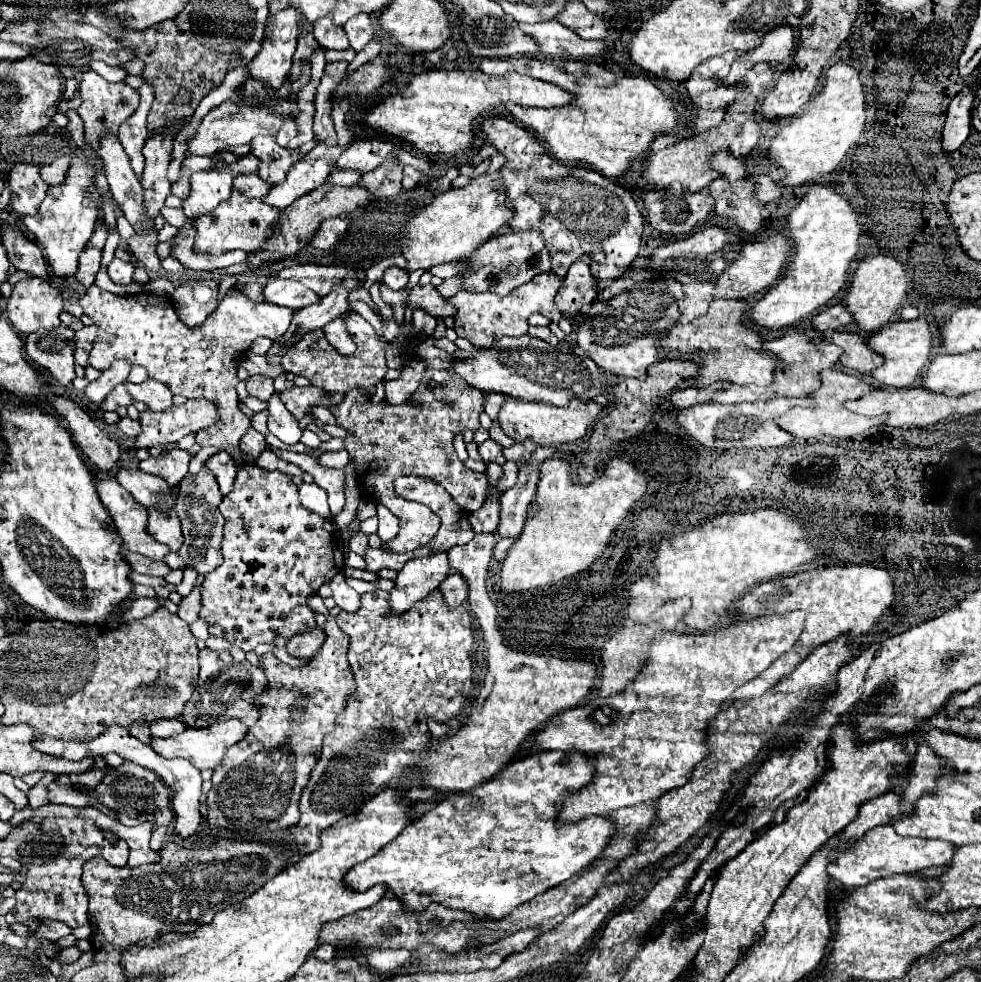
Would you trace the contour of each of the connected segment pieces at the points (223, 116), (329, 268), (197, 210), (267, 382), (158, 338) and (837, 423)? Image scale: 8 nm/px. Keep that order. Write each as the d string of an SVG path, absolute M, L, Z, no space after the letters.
M236 97L224 101L222 105L214 107L208 115L202 119L200 129L196 133L194 139L188 141L188 153L192 155L204 155L204 157L212 157L220 151L226 151L234 145L242 145L242 143L250 143L256 135L278 135L280 125L286 119L296 121L298 119L298 101L290 101L290 99L282 99L278 103L272 105L272 109L266 107L252 107L252 105L242 105L240 101L236 101Z
M302 263L294 267L284 267L278 273L268 275L268 281L276 279L288 279L288 281L298 281L318 293L320 297L340 281L340 277L348 277L348 269L342 265L314 265L314 263Z
M244 155L238 163L226 165L222 171L198 171L190 177L190 197L182 201L188 219L210 213L220 201L228 199L232 193L232 177L238 173L258 173L260 159L254 155Z
M252 375L248 381L246 381L246 387L248 387L248 393L258 397L258 399L264 399L268 401L270 395L274 393L274 381L270 377L264 377L264 375Z
M90 285L84 297L80 297L80 305L84 313L100 327L88 359L94 369L106 371L112 361L128 359L134 365L146 367L150 377L168 385L174 395L184 395L190 399L214 399L220 409L220 421L218 425L200 431L196 439L202 447L214 445L220 451L230 453L234 461L242 463L238 441L250 429L250 417L238 409L238 359L256 337L268 337L274 341L278 335L284 335L292 323L290 309L268 302L253 302L243 292L232 290L218 305L218 309L202 323L202 327L188 329L178 319L172 303L154 293L120 297L100 289L98 285Z
M826 369L820 375L822 375L822 387L812 395L816 401L816 407L814 409L790 409L786 415L780 417L780 425L784 425L784 429L788 429L788 433L796 433L796 437L800 437L800 439L802 437L804 439L816 439L816 437L846 439L846 437L860 435L860 433L872 429L874 425L878 425L874 419L856 415L846 409L848 401L858 401L866 393L872 393L876 389L874 385L866 383L864 379L860 379L856 375L838 371L838 369Z

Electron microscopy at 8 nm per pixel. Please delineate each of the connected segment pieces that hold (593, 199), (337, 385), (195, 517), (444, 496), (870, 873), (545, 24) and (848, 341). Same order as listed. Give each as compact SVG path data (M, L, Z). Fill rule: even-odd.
M486 119L482 121L482 131L488 137L488 143L494 145L506 157L506 165L502 167L502 189L508 193L508 201L512 201L512 209L516 209L516 217L508 223L512 229L538 229L544 233L544 241L548 241L552 273L564 277L568 267L582 257L584 253L592 255L592 275L598 279L616 279L622 277L628 265L638 257L640 239L644 231L644 219L632 199L632 193L618 183L616 179L600 177L586 167L564 165L550 157L548 149L536 139L534 133L516 125L508 119Z
M352 315L348 319L348 331L354 337L354 343L358 345L356 353L350 357L342 357L342 355L334 355L332 345L328 345L322 329L312 329L310 333L306 333L296 345L292 345L286 355L282 357L282 367L288 373L294 375L302 375L306 377L312 385L320 387L320 389L328 389L328 391L338 391L338 393L348 393L350 389L366 389L366 391L374 391L376 383L386 375L386 359L384 359L384 351L388 347L388 343L384 343L376 331L372 329L370 323L366 323L360 315Z
M206 465L196 475L188 473L178 485L174 511L180 517L182 533L184 533L184 543L178 553L182 555L184 565L196 569L198 575L210 573L212 569L216 569L216 565L220 565L220 543L222 543L222 527L224 527L224 517L218 511L220 501L222 501L222 493L218 489L216 477L214 473L208 471Z
M410 475L410 477L404 477L404 479L406 479L406 481L402 481L402 483L406 485L406 491L408 491L408 493L396 493L396 495L398 495L398 497L404 497L404 499L410 499L410 501L418 501L418 503L430 507L430 509L440 517L440 521L442 521L440 531L436 533L436 537L434 537L426 547L412 551L412 553L414 553L412 557L426 557L426 555L432 555L432 553L436 553L436 551L448 551L450 547L454 547L454 545L464 545L464 543L468 543L468 541L474 537L474 529L472 529L472 525L470 525L470 513L464 513L464 509L460 509L460 507L452 501L452 497L444 491L444 487L436 485L434 481L430 481L430 479L426 479L426 477L414 477L414 475Z
M874 827L870 829L854 849L840 853L838 859L828 865L828 873L832 879L840 881L844 887L864 887L874 879L892 875L892 873L914 873L934 865L950 863L956 853L956 845L940 839L920 839L920 837L902 837L892 827Z
M556 19L542 21L536 25L520 25L520 27L524 29L524 33L532 35L538 41L540 51L550 57L586 59L586 57L608 55L604 41L586 41Z
M834 331L832 341L842 347L842 357L840 363L848 367L848 371L854 371L858 375L872 373L878 365L884 363L884 357L874 353L860 333L850 333L850 331Z

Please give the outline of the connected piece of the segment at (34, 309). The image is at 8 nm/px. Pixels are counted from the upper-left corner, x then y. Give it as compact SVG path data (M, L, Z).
M26 277L18 281L6 307L10 323L20 333L56 329L60 325L62 309L62 293L38 277Z

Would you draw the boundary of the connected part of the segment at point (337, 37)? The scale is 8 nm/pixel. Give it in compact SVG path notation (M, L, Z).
M326 15L326 17L318 19L318 21L312 25L312 31L314 31L316 41L318 41L324 49L342 51L342 49L348 49L348 47L350 47L348 37L344 35L344 29L342 29L340 25L334 25L334 23L332 23L332 15Z

